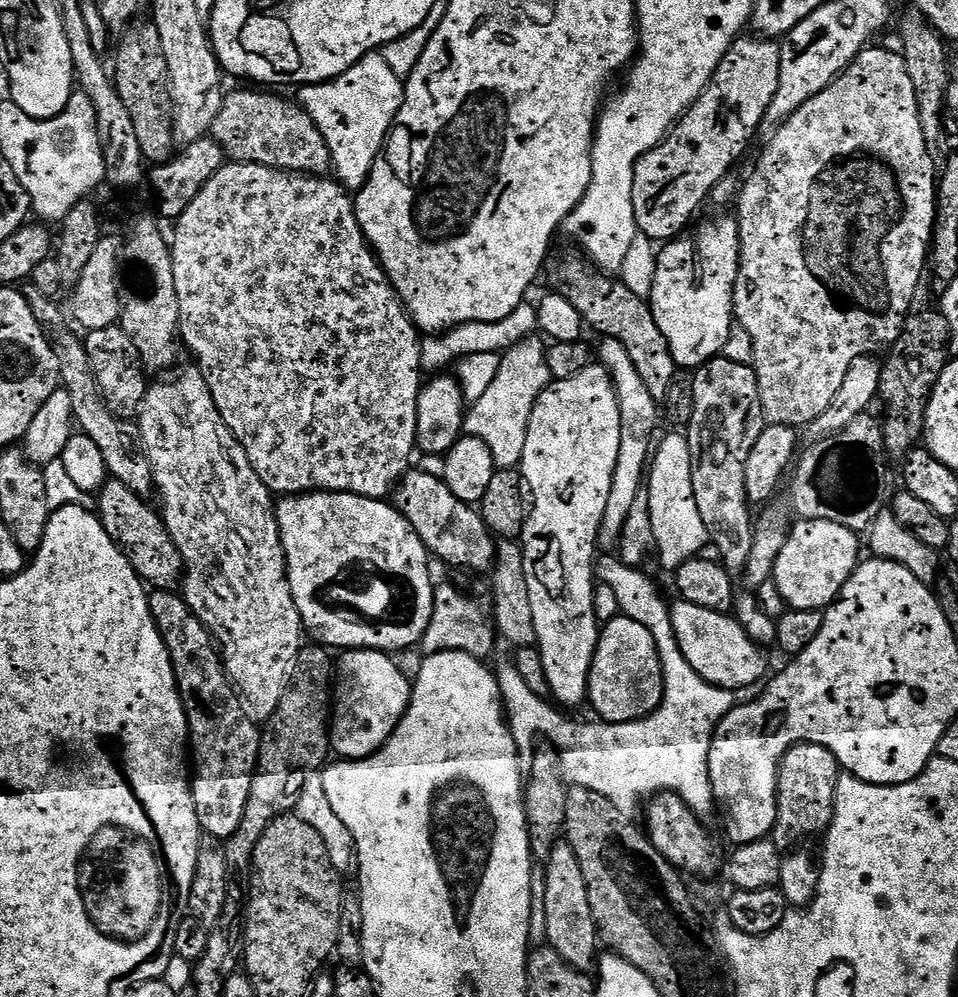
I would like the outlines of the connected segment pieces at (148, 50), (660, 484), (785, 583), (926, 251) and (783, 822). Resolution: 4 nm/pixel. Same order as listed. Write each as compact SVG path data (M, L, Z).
M148 18L137 19L119 40L116 68L114 64L116 89L122 102L126 102L126 110L130 110L134 118L134 136L138 138L138 146L142 146L145 161L159 166L173 159L172 148L177 147L176 131L172 125L172 87L170 70L166 66L166 50L162 50L158 26Z
M633 375L632 379L632 412L628 410L621 411L622 418L622 446L618 446L618 466L614 466L614 516L616 512L615 527L623 528L626 518L629 517L630 509L633 507L633 501L636 501L638 490L646 484L649 488L650 498L650 518L653 519L654 538L656 539L655 555L660 556L660 564L669 570L680 568L688 560L695 560L701 555L700 552L705 547L709 547L710 541L706 522L702 522L702 514L698 514L698 502L694 502L694 486L692 485L692 463L690 462L690 446L688 445L687 435L678 433L679 431L669 431L668 437L662 446L659 447L657 458L654 459L654 466L648 469L646 466L646 444L649 441L650 434L658 425L662 412L658 407L658 402L650 398L646 391L646 386L642 386L642 378Z
M797 519L791 525L782 554L778 554L774 573L785 605L798 610L828 609L861 563L860 544L862 548L861 537L846 526L838 526L838 522Z
M869 46L864 51L859 52L854 58L852 65L829 88L822 90L818 94L814 94L814 98L807 100L802 107L794 110L794 114L790 114L784 119L783 124L771 133L772 141L765 146L764 153L761 154L760 161L756 164L756 169L749 174L748 181L746 179L743 181L740 190L738 197L738 205L740 204L740 216L738 215L740 226L740 269L738 270L736 289L734 290L734 298L732 299L732 311L734 313L735 323L739 327L744 328L746 334L750 334L750 342L754 346L751 365L756 369L758 390L762 398L762 410L764 411L764 419L768 424L781 424L782 426L790 426L791 428L800 430L814 423L826 410L826 406L830 406L834 394L838 394L838 390L842 390L842 382L846 378L846 370L850 370L850 366L854 366L854 362L858 358L880 354L880 351L883 353L885 350L891 349L892 343L898 338L898 334L902 334L902 326L908 317L910 302L914 302L914 290L918 290L918 286L925 279L924 276L926 276L926 265L930 260L930 249L932 246L932 228L936 224L938 164L936 168L931 154L928 153L931 151L924 137L924 127L922 126L922 122L918 122L918 102L914 98L914 82L910 82L910 70L906 70L906 62L904 61L903 55L899 51L891 52L888 48L876 47Z
M798 743L784 755L776 779L776 826L774 840L777 845L792 844L807 836L827 833L832 824L838 778L842 775L840 764L817 744Z

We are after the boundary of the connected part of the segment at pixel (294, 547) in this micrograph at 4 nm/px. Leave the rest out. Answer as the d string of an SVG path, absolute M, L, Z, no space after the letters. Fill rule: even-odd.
M306 492L303 494L288 494L277 503L276 517L278 518L278 530L282 538L282 546L284 547L284 557L286 558L286 566L288 567L288 581L290 582L290 594L294 594L294 606L298 606L300 611L301 625L313 636L313 641L319 642L325 649L340 648L339 650L367 650L370 652L386 652L389 654L397 654L396 652L404 652L407 648L415 649L419 645L423 635L426 634L427 627L430 626L431 618L435 614L435 587L432 582L432 572L428 569L428 560L430 561L430 553L428 547L422 542L422 538L418 538L418 534L414 530L414 526L410 526L410 522L406 522L406 518L399 510L395 508L387 499L371 500L365 496L355 496L349 492ZM351 572L357 572L360 576L373 576L373 580L365 586L360 580L348 581L346 577ZM359 600L365 600L366 603L381 604L382 607L392 607L392 612L383 612L382 609L376 608L372 612L372 616L376 620L363 620L362 617L356 616L356 612L352 607Z

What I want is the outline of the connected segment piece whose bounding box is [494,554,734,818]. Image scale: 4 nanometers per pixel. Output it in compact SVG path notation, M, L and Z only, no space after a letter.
M617 555L603 556L594 566L597 581L613 591L621 613L642 623L658 646L660 665L664 671L662 702L649 716L634 722L579 724L563 716L568 714L555 703L534 694L534 690L526 686L522 674L518 674L515 663L495 665L498 690L504 701L508 729L512 732L516 751L520 753L521 761L531 761L537 747L536 739L544 735L560 757L563 779L569 785L594 790L594 794L610 798L618 810L632 814L640 803L641 807L657 792L676 792L697 816L707 817L707 812L714 808L708 755L717 726L734 707L733 693L706 682L693 670L690 662L682 658L682 650L678 650L678 642L674 638L671 607L655 584L642 574L644 572L626 565Z

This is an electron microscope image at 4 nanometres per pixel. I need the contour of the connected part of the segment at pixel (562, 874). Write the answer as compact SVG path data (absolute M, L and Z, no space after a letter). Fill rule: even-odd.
M557 842L550 854L544 872L544 932L548 935L547 947L553 948L570 966L580 972L591 973L598 964L598 933L594 914L590 910L590 898L586 894L586 878L582 878L582 866L578 866L578 858L574 850L566 842Z

